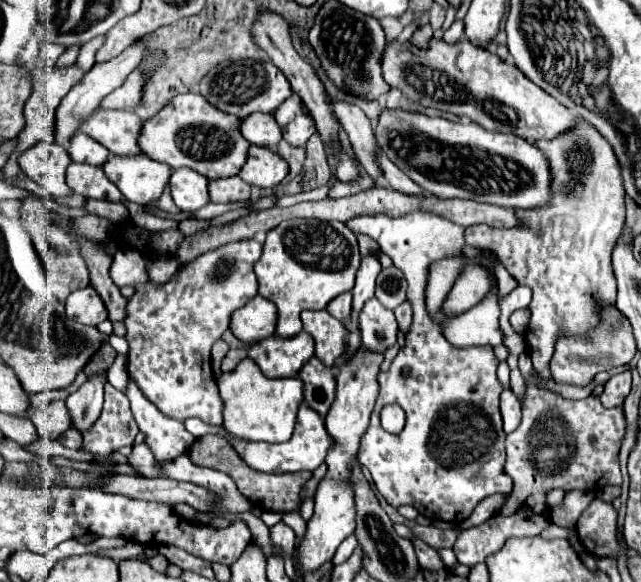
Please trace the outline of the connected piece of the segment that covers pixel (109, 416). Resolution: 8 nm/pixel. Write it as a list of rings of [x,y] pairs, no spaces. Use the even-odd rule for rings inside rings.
[[[105,383],[105,405],[93,427],[83,431],[83,449],[91,453],[111,455],[121,445],[133,445],[139,433],[129,409],[129,399],[113,385]]]

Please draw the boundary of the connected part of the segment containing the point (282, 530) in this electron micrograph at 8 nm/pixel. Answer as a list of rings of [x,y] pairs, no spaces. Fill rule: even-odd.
[[[279,521],[277,525],[271,527],[271,541],[275,545],[281,545],[281,549],[291,555],[293,553],[293,545],[295,545],[295,533],[291,527],[287,527],[283,521]]]

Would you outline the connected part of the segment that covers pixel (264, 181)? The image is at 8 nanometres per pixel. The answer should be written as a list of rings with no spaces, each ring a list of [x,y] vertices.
[[[251,145],[247,161],[239,171],[239,177],[249,185],[277,187],[285,179],[287,171],[289,171],[287,163],[277,153],[265,147]]]

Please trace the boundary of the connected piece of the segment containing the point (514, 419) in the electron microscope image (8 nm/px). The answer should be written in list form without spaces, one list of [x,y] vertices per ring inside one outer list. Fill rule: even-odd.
[[[504,389],[501,393],[501,415],[505,423],[505,433],[515,431],[521,423],[521,405],[511,389]]]

